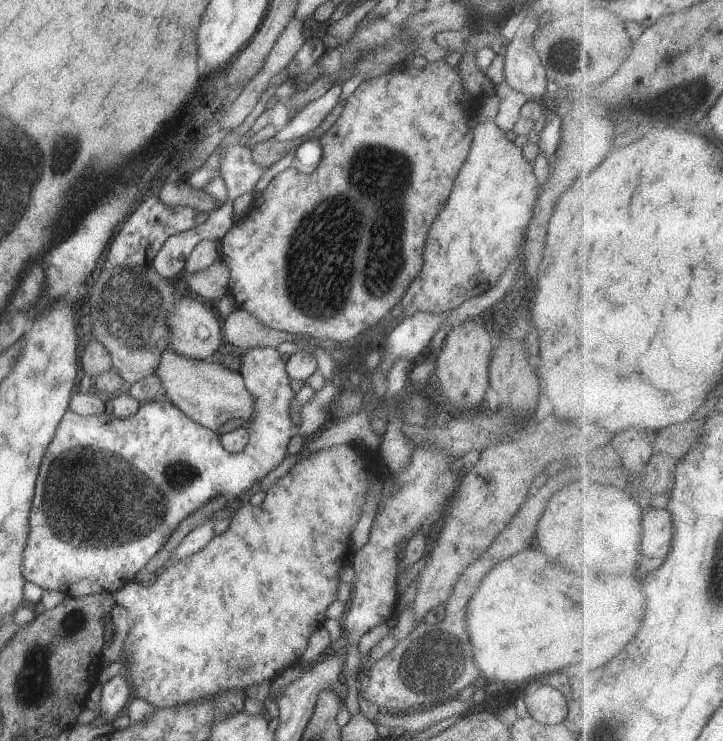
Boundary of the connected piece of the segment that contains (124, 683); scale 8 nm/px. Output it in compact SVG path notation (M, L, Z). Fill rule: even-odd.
M122 671L102 684L100 694L98 713L110 725L132 698L132 686L126 672Z

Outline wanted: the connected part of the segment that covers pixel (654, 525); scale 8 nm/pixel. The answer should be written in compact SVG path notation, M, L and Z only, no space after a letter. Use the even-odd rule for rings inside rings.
M650 506L644 509L644 558L638 568L638 576L646 578L656 572L668 560L674 548L676 528L674 528L674 514L668 509Z

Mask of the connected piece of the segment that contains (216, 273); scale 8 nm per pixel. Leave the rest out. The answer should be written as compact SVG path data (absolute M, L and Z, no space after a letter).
M219 259L207 270L200 270L193 274L185 274L181 277L181 283L185 288L205 302L221 299L229 292L229 270Z

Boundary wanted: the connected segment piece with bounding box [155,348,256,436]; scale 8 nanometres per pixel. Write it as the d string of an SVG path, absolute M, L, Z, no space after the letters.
M168 348L160 356L155 375L160 378L169 402L180 408L196 424L209 428L218 436L222 436L220 427L231 418L243 418L247 421L254 414L256 402L248 392L242 375L223 366L217 358L210 361L192 360Z

